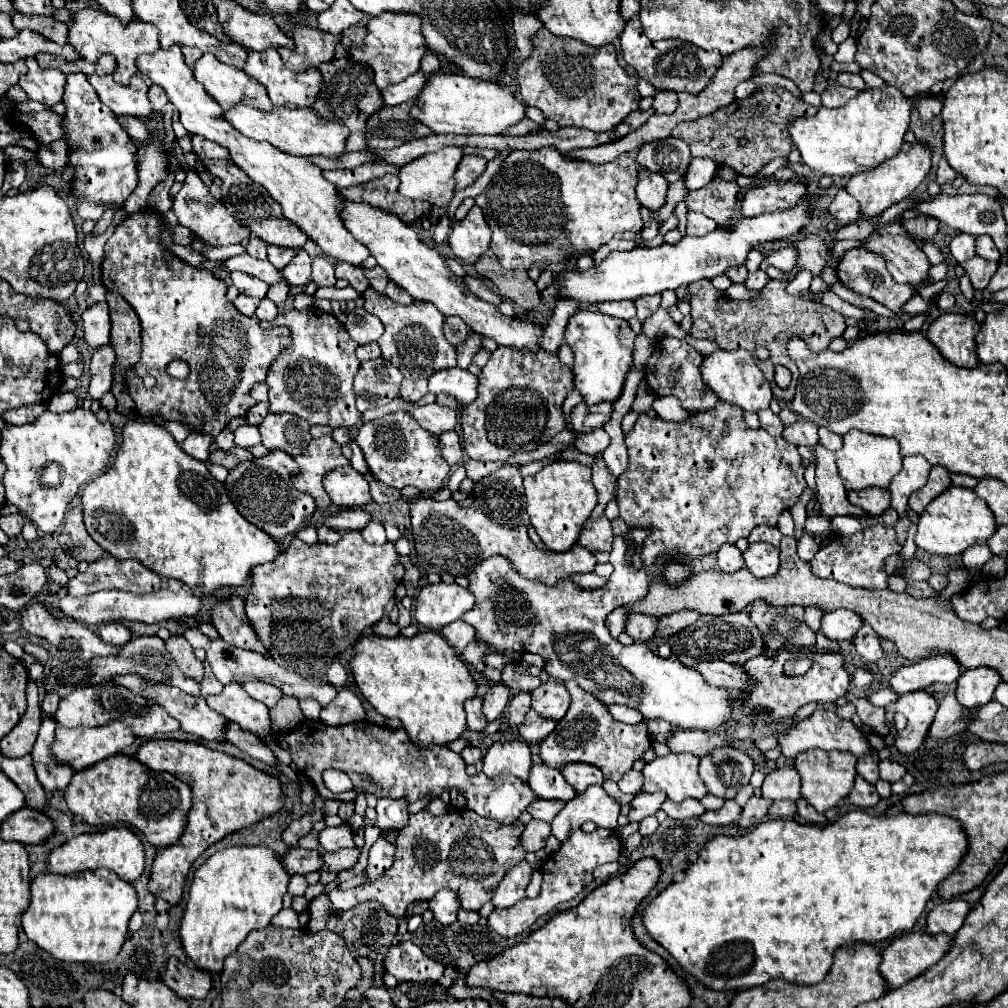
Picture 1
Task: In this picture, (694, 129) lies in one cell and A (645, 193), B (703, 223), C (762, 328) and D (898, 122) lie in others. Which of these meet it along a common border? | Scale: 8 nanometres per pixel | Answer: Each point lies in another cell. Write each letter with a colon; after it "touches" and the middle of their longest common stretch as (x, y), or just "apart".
A: apart
B: apart
C: apart
D: touches (794, 120)

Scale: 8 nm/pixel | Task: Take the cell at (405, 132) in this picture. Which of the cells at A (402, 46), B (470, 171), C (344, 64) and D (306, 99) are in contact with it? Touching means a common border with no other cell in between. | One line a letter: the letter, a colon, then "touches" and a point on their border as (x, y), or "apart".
A: apart
B: apart
C: touches (366, 125)
D: apart

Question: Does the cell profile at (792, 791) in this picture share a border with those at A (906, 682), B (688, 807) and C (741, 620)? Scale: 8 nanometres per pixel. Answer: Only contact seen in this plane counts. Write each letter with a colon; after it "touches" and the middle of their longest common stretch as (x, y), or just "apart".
A: apart
B: apart
C: apart

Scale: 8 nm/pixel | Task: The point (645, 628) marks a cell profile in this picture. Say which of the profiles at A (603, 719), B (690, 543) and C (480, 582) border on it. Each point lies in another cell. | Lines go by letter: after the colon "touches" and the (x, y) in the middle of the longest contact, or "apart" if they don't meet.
A: apart
B: apart
C: touches (642, 642)

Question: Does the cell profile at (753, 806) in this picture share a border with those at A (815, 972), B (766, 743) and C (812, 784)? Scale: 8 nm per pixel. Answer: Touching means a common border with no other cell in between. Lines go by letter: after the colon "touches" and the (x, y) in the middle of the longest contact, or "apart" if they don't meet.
A: touches (756, 825)
B: apart
C: apart

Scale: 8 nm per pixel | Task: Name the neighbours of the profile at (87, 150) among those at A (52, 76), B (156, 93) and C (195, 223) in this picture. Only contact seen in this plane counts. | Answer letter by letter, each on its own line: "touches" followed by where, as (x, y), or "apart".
A: touches (64, 88)
B: apart
C: apart

